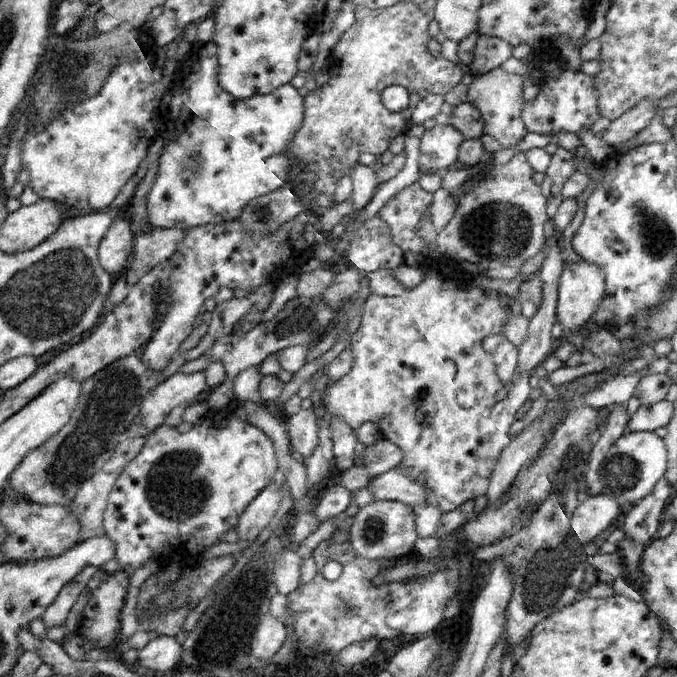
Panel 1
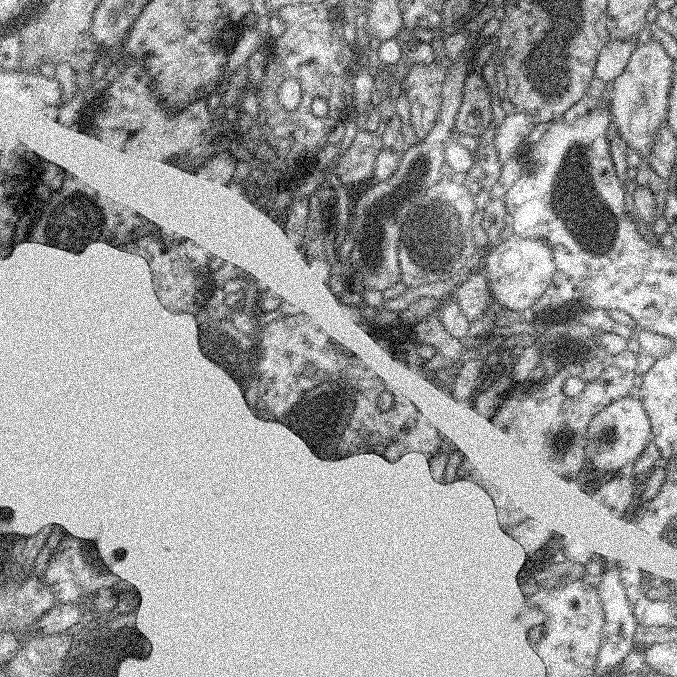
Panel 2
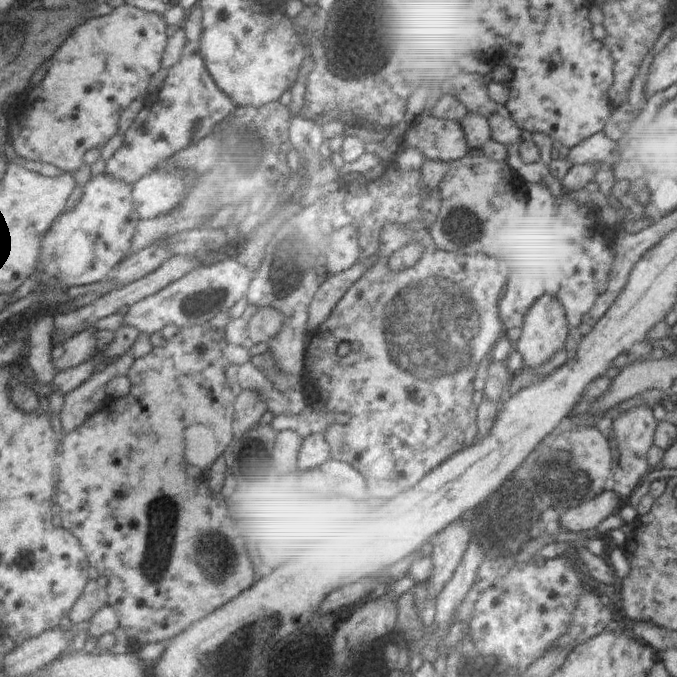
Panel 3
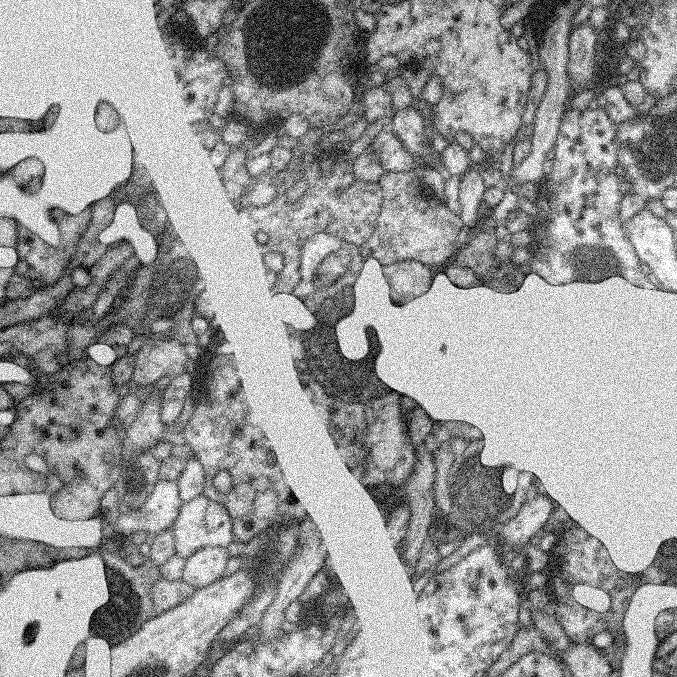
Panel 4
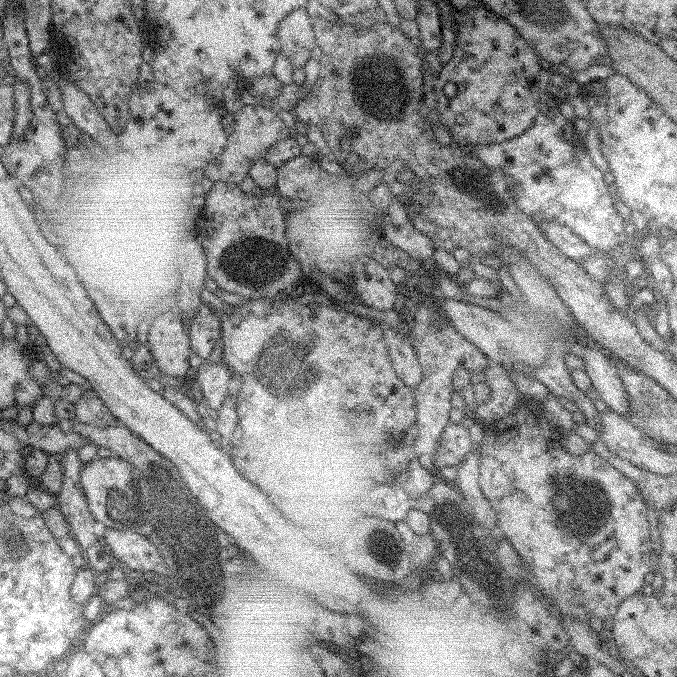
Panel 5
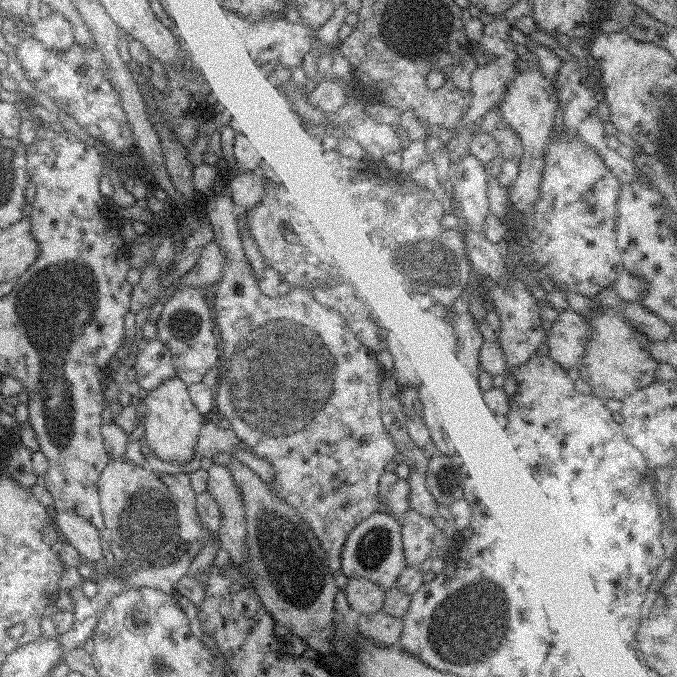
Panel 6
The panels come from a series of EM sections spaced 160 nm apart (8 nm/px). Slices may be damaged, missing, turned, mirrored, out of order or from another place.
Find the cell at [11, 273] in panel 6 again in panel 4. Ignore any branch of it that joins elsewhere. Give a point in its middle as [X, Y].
[653, 240]

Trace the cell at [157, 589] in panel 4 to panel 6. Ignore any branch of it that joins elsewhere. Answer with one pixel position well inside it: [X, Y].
[383, 630]

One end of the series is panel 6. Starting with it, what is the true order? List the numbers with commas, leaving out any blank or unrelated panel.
6, 4, 3, 5, 1, 2

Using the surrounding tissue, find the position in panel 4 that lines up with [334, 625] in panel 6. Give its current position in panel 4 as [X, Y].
[220, 601]

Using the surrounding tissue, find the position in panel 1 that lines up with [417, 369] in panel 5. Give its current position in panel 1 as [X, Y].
[340, 356]

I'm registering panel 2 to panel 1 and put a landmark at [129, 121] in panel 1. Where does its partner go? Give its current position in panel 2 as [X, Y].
[3, 188]

